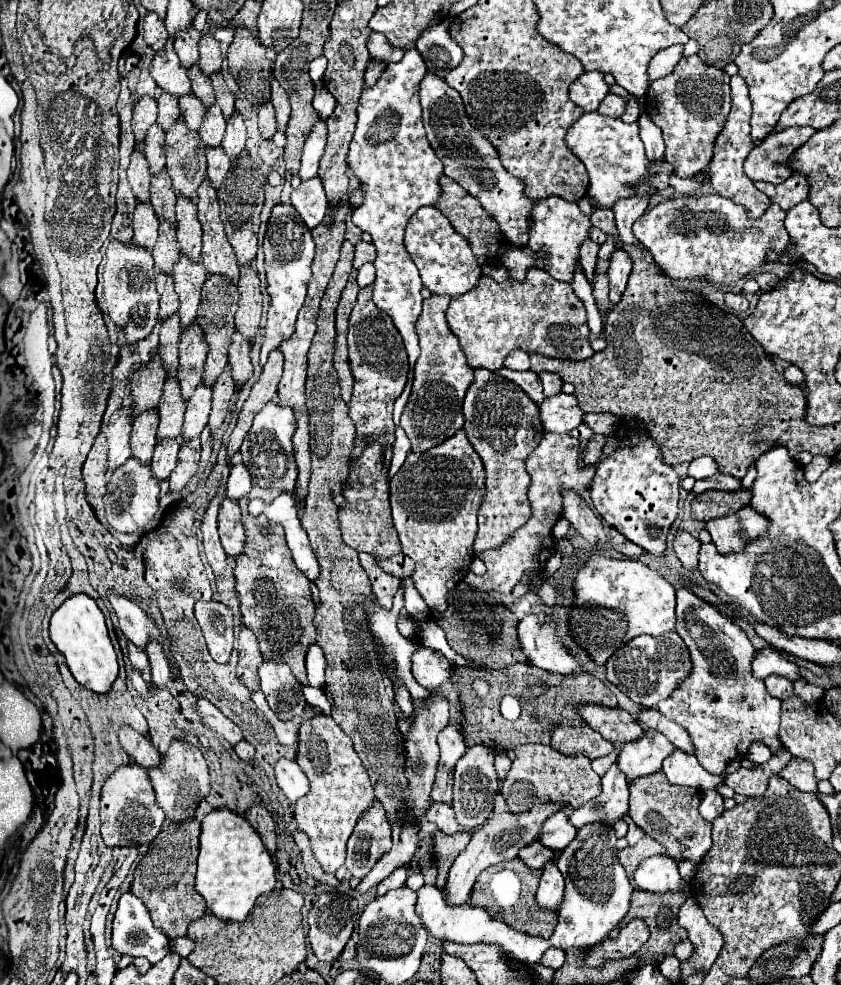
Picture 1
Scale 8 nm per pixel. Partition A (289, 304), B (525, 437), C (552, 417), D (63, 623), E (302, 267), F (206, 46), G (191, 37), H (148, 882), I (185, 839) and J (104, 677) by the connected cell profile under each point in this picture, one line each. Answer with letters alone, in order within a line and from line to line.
A E
B
C
D J
F
G
H I

